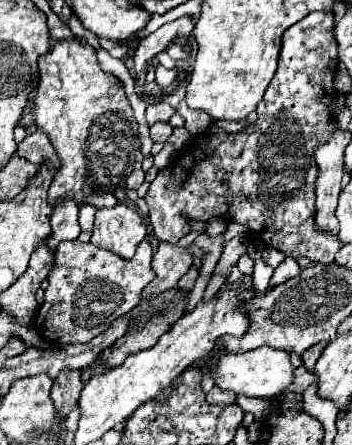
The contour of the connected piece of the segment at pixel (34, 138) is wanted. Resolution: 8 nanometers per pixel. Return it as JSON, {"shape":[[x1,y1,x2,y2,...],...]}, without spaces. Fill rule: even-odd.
{"shape":[[35,131,35,133,27,135,27,137,19,143,17,155,29,159,29,161,35,163,35,165,39,165,41,157,45,157,47,161,59,165,59,163,57,163,57,161,59,161,59,159,57,159,57,153,55,153,55,149,53,149,49,137,47,137,45,133,41,133,41,131]]}

